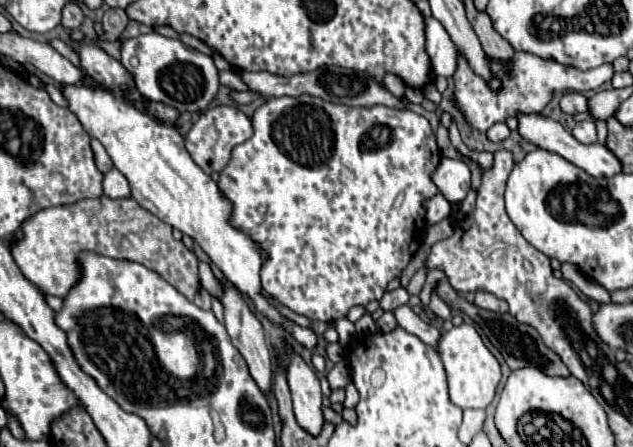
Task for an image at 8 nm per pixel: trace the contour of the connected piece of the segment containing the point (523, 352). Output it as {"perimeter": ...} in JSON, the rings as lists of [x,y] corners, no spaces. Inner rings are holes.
{"perimeter":[[[439,283],[437,285],[437,293],[443,297],[443,301],[451,307],[453,313],[465,313],[469,315],[469,319],[473,319],[483,333],[491,339],[491,343],[499,349],[499,353],[503,355],[503,359],[507,361],[509,369],[521,369],[521,367],[539,367],[541,371],[545,371],[547,375],[569,375],[569,369],[561,363],[561,359],[543,343],[541,335],[537,333],[535,327],[527,325],[527,323],[519,323],[511,313],[493,313],[493,311],[485,311],[481,307],[477,307],[475,303],[469,303],[463,295],[457,295],[457,291],[449,285],[449,283]]]}

